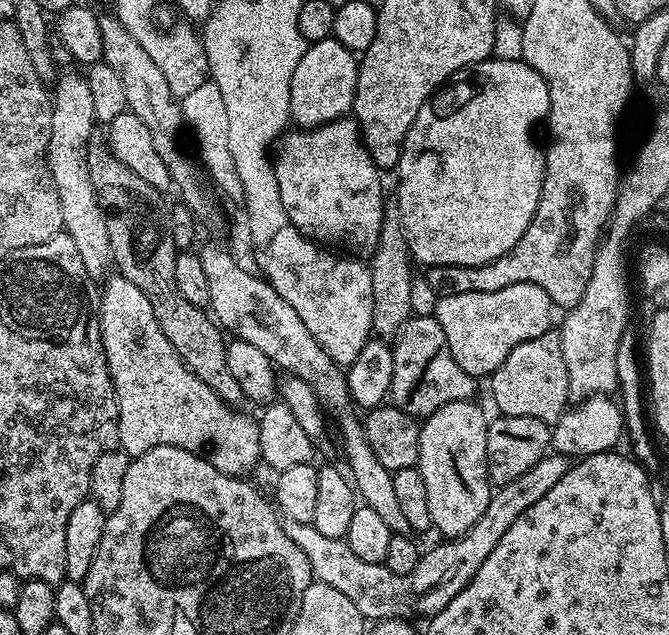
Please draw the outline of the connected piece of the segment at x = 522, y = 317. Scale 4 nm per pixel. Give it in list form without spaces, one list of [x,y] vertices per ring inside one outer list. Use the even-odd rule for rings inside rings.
[[[506,284],[493,292],[471,292],[439,297],[434,313],[438,326],[446,334],[446,342],[454,362],[462,366],[466,374],[488,378],[502,362],[506,354],[518,346],[518,342],[530,342],[538,334],[546,334],[553,327],[552,299],[537,284]]]

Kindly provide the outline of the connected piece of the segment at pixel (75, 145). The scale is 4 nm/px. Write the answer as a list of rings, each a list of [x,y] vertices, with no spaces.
[[[80,71],[68,72],[63,76],[64,73],[55,81],[56,89],[53,87],[50,92],[52,117],[47,154],[48,169],[58,190],[58,202],[62,202],[63,231],[70,238],[74,238],[87,275],[92,278],[100,275],[103,277],[113,263],[108,218],[100,208],[88,173],[88,145],[94,136],[92,131],[98,128],[98,121],[94,114],[94,101],[87,75]]]

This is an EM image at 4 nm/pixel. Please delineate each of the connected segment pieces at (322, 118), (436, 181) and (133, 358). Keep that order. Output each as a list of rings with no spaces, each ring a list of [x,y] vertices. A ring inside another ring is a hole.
[[[331,38],[308,44],[305,49],[300,61],[291,65],[291,123],[301,128],[317,128],[335,120],[345,119],[352,112],[352,103],[356,97],[357,53]]]
[[[489,58],[477,64],[471,64],[469,68],[464,68],[461,72],[456,73],[448,83],[441,84],[428,97],[422,110],[418,110],[400,149],[400,163],[398,165],[400,181],[396,184],[396,201],[394,201],[394,207],[400,217],[400,225],[408,243],[408,254],[417,265],[441,264],[442,266],[458,266],[459,268],[477,268],[486,262],[494,262],[494,258],[502,258],[502,254],[509,252],[518,242],[518,238],[522,238],[522,234],[526,234],[526,226],[530,226],[530,222],[538,210],[542,182],[544,181],[544,152],[541,145],[539,148],[535,138],[532,137],[532,127],[539,120],[541,123],[547,117],[549,106],[550,94],[542,74],[531,68],[523,58],[519,60]]]
[[[119,274],[109,275],[104,282],[98,323],[106,366],[116,392],[119,451],[134,457],[154,446],[178,446],[202,453],[204,459],[227,476],[248,474],[244,472],[260,460],[256,420],[225,404],[181,362],[166,334],[162,334],[158,318],[154,318],[150,298],[134,282]]]

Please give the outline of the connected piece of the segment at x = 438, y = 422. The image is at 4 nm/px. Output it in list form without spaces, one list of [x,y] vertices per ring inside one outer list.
[[[472,400],[450,402],[434,414],[430,414],[420,424],[420,463],[422,482],[426,482],[426,502],[430,502],[430,518],[432,528],[441,532],[441,537],[455,538],[467,532],[482,518],[486,506],[490,502],[494,485],[488,479],[488,463],[486,462],[486,434],[489,417],[484,416],[482,409]]]

